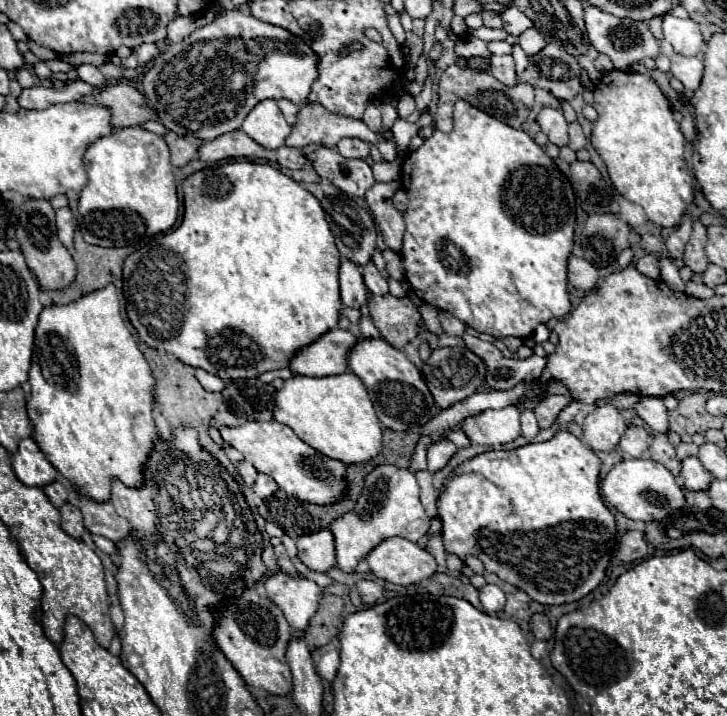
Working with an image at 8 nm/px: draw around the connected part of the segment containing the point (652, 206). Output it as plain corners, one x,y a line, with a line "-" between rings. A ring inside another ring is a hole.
611,70
603,74
603,78
595,84
593,94
593,106
599,118
593,122
591,144
603,158
613,186
629,202
639,204
653,224
661,228
675,228
681,220
681,214
693,202
693,176
685,162
685,136
681,132
679,122
673,118
673,108
669,106
669,100
649,74
625,70

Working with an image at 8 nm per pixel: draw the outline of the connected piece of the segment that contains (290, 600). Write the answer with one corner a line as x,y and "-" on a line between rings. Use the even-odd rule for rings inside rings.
283,570
267,576
265,590
267,596
285,612
293,636
299,636
307,630
307,624
323,598
323,588
317,582

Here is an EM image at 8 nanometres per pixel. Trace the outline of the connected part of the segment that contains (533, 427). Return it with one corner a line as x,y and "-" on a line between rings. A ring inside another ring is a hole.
521,410
521,434
531,440
537,436
537,432
539,432
539,426
533,410

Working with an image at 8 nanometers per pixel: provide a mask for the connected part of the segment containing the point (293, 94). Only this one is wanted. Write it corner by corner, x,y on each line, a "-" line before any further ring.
213,6
215,20
199,30
195,30
189,38
177,44
169,44
165,52
161,52
155,60
151,60
141,76
143,94
149,106
157,112
159,122
175,132
175,134
191,134
199,140
215,140
225,132
239,130
249,110
265,98
273,100
291,100
297,106
303,106
311,84
317,78
317,56
305,46
305,42
279,26
269,26
253,18
241,10
223,10

